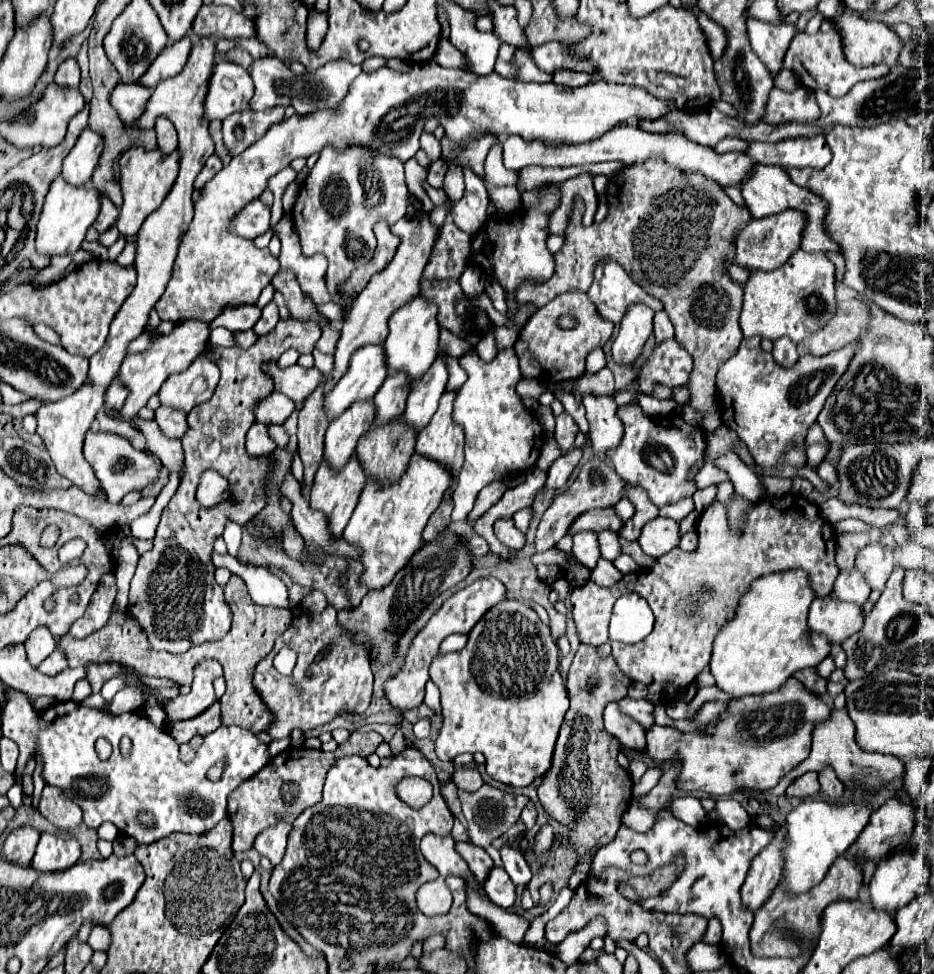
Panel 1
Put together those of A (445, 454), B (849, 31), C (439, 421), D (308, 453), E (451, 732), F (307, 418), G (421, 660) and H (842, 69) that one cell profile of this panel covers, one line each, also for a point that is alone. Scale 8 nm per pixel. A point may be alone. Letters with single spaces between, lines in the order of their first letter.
A C
B
D F
E
G
H

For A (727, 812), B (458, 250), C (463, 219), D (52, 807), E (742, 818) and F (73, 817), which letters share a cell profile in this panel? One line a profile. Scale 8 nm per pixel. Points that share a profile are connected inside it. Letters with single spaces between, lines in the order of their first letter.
A E
B
C
D F

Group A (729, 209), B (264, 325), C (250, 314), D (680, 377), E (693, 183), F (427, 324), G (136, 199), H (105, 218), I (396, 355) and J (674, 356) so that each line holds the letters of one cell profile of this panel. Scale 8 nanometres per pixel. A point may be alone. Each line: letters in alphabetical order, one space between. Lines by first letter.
A E
B
C
D J
F I
G
H

